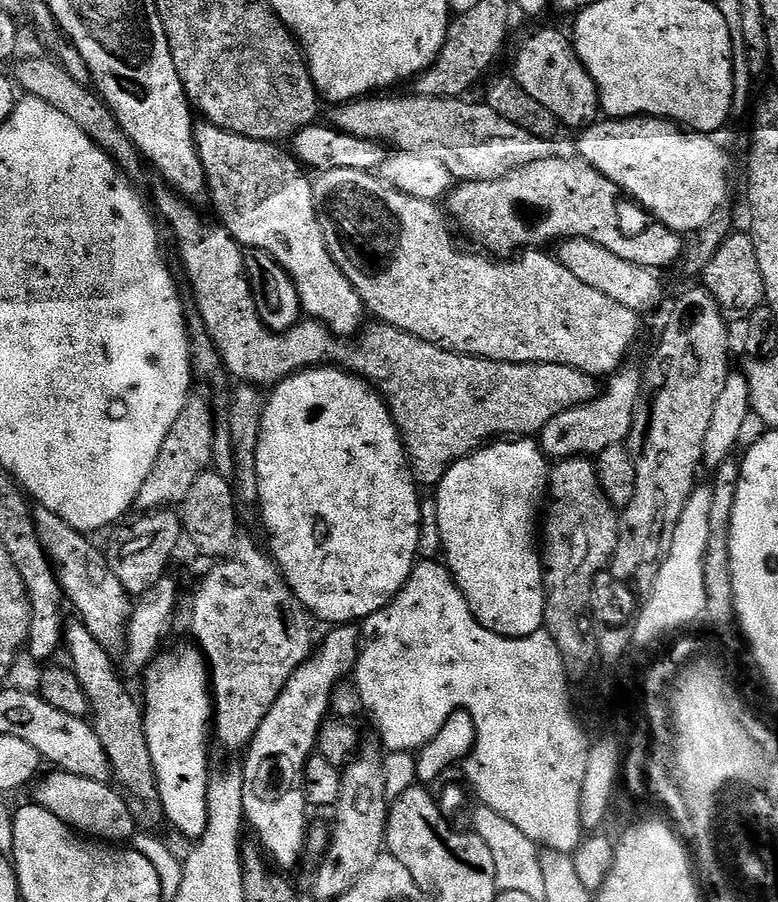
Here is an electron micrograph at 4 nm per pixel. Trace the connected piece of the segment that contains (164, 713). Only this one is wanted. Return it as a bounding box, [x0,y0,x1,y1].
[142,646,214,842]

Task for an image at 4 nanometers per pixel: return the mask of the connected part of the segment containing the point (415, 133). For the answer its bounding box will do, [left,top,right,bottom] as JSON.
[330,94,554,182]

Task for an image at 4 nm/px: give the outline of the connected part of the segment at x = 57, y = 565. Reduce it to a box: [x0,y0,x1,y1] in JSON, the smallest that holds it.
[32,506,133,650]

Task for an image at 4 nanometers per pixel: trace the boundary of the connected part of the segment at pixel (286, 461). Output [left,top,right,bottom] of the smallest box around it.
[256,366,421,626]

